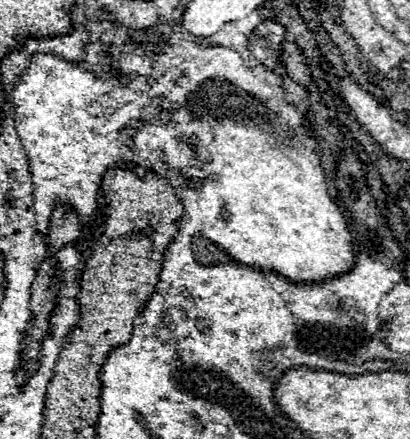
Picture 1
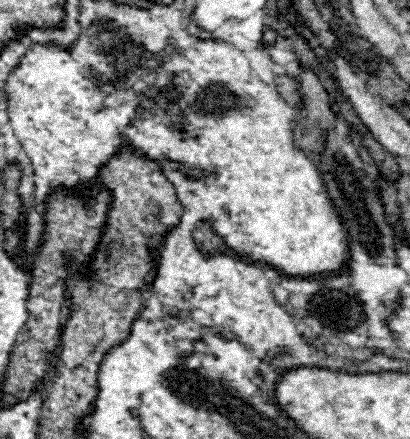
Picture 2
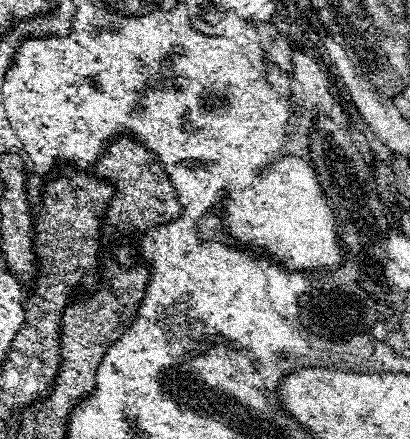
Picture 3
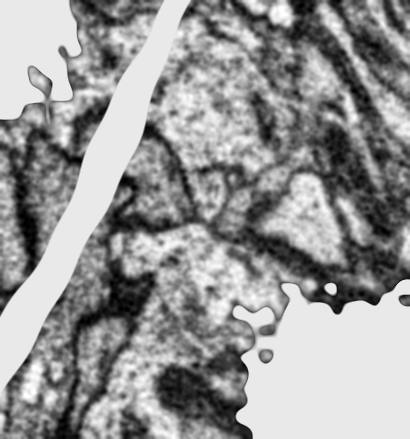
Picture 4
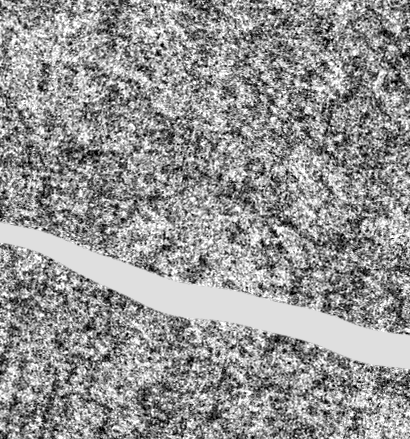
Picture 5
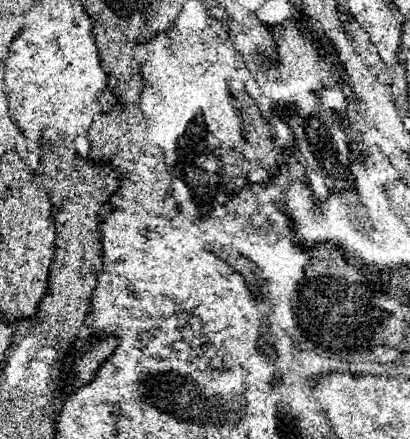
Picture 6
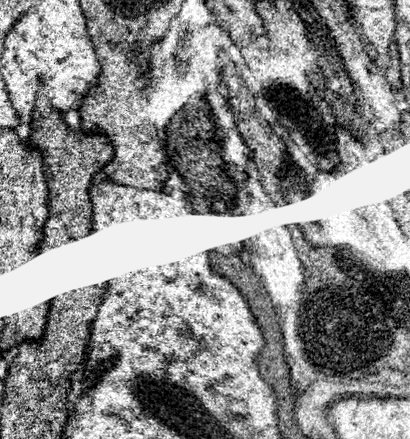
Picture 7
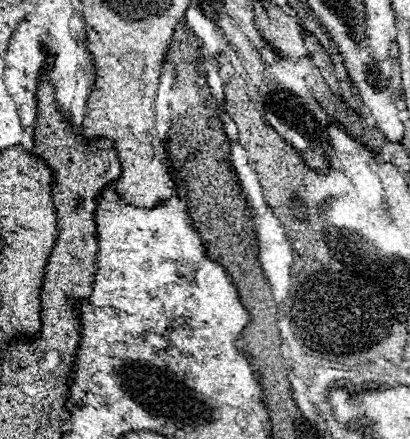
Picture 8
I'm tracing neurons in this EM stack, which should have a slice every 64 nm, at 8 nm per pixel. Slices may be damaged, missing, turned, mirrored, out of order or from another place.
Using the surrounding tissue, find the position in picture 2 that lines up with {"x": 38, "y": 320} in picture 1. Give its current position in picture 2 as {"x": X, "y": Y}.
{"x": 38, "y": 320}

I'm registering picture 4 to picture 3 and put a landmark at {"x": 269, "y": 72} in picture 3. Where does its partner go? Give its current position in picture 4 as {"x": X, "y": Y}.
{"x": 279, "y": 77}

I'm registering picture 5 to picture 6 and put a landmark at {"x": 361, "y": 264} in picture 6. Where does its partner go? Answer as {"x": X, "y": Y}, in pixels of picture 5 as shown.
{"x": 365, "y": 250}

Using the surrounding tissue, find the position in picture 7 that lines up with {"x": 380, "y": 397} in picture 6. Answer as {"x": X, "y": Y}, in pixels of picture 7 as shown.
{"x": 386, "y": 414}

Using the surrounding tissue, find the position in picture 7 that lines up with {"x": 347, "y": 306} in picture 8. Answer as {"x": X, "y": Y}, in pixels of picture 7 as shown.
{"x": 352, "y": 320}

